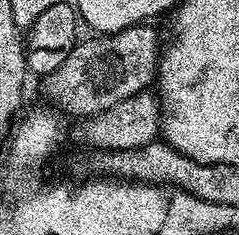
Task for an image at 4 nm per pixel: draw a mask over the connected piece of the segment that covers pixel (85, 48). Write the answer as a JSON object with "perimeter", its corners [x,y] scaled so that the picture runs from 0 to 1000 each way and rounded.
{"perimeter":[[[594,94],[494,136],[393,149],[393,170],[343,166],[305,200],[297,230],[264,247],[264,281],[247,281],[247,298],[213,298],[213,315],[167,328],[172,391],[209,426],[192,430],[259,481],[368,502],[481,451],[481,434],[515,434],[515,417],[611,387],[653,345],[665,243],[682,217],[678,174],[657,174],[653,128],[623,115],[640,111]]]}

